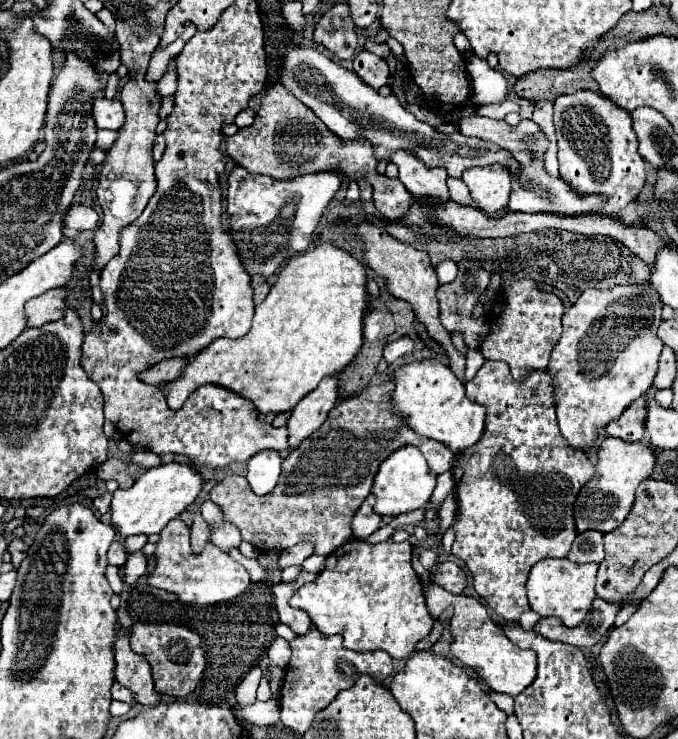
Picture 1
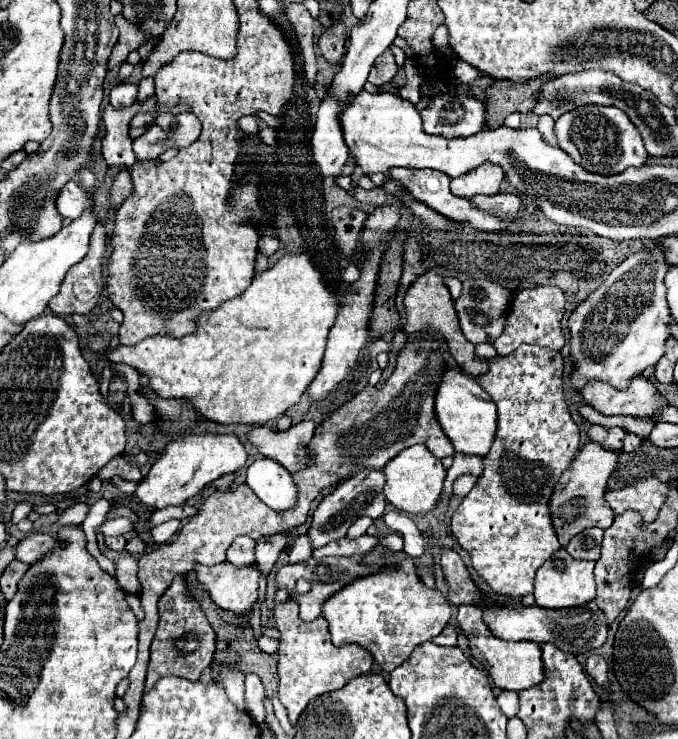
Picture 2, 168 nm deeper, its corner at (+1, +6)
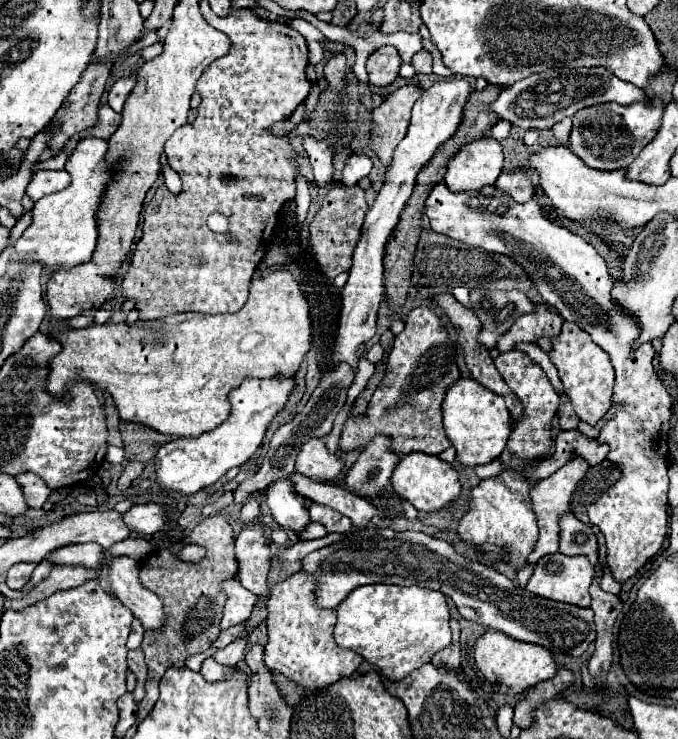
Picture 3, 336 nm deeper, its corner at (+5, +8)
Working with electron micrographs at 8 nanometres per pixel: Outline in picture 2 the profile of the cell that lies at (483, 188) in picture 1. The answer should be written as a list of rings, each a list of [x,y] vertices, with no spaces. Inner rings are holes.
[[[482,163],[480,167],[472,169],[470,173],[452,179],[452,193],[460,197],[472,195],[496,195],[500,193],[500,185],[504,179],[504,171],[500,165]]]

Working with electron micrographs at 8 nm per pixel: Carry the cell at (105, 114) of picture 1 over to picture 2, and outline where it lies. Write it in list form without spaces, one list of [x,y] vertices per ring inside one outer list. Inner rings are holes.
[[[120,83],[116,87],[112,87],[110,91],[110,105],[114,109],[124,109],[128,105],[132,105],[138,97],[138,85],[134,83]]]

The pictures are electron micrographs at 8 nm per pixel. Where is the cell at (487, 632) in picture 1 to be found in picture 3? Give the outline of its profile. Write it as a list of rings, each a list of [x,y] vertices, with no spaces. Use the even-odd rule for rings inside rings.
[[[486,631],[486,635],[482,635],[476,645],[474,645],[474,659],[476,659],[476,667],[482,671],[484,679],[492,685],[492,689],[496,693],[502,695],[520,695],[524,691],[528,691],[530,687],[538,685],[540,681],[548,681],[556,675],[558,665],[552,657],[552,653],[548,649],[544,649],[542,645],[532,645],[532,643],[520,643],[516,639],[510,639],[498,631]]]

